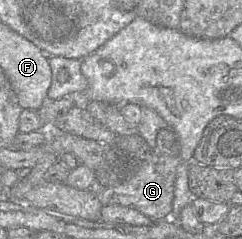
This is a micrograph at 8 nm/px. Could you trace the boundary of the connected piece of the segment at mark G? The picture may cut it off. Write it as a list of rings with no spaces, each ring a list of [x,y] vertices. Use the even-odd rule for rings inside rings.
[[[166,127],[159,130],[155,148],[151,150],[149,157],[143,162],[140,170],[129,181],[116,187],[104,187],[97,186],[95,179],[95,186],[92,190],[97,194],[103,206],[120,205],[130,207],[146,215],[153,221],[162,221],[171,217],[176,176],[180,163],[181,153],[178,135],[173,129]]]

